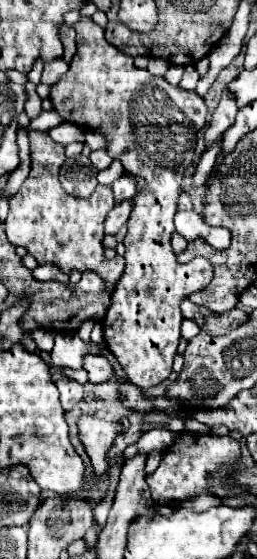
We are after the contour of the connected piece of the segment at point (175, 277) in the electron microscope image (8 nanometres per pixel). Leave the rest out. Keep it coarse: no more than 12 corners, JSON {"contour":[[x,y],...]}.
{"contour":[[89,17],[53,109],[145,179],[103,319],[133,385],[171,375],[173,217],[207,107],[133,65]]}

